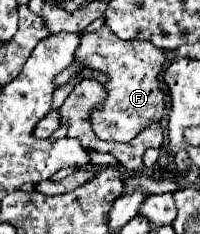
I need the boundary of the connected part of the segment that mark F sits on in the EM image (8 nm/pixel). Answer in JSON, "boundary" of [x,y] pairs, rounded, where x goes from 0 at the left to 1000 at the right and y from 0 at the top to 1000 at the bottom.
{"boundary":[[[515,107],[475,141],[405,150],[375,252],[395,252],[415,286],[495,295],[545,321],[545,355],[525,363],[535,432],[495,466],[465,466],[455,483],[465,560],[515,603],[635,611],[755,517],[795,517],[815,500],[825,397],[805,380],[795,312],[825,269],[825,226],[755,175],[685,175],[685,167],[625,175],[595,167],[535,107]]]}

